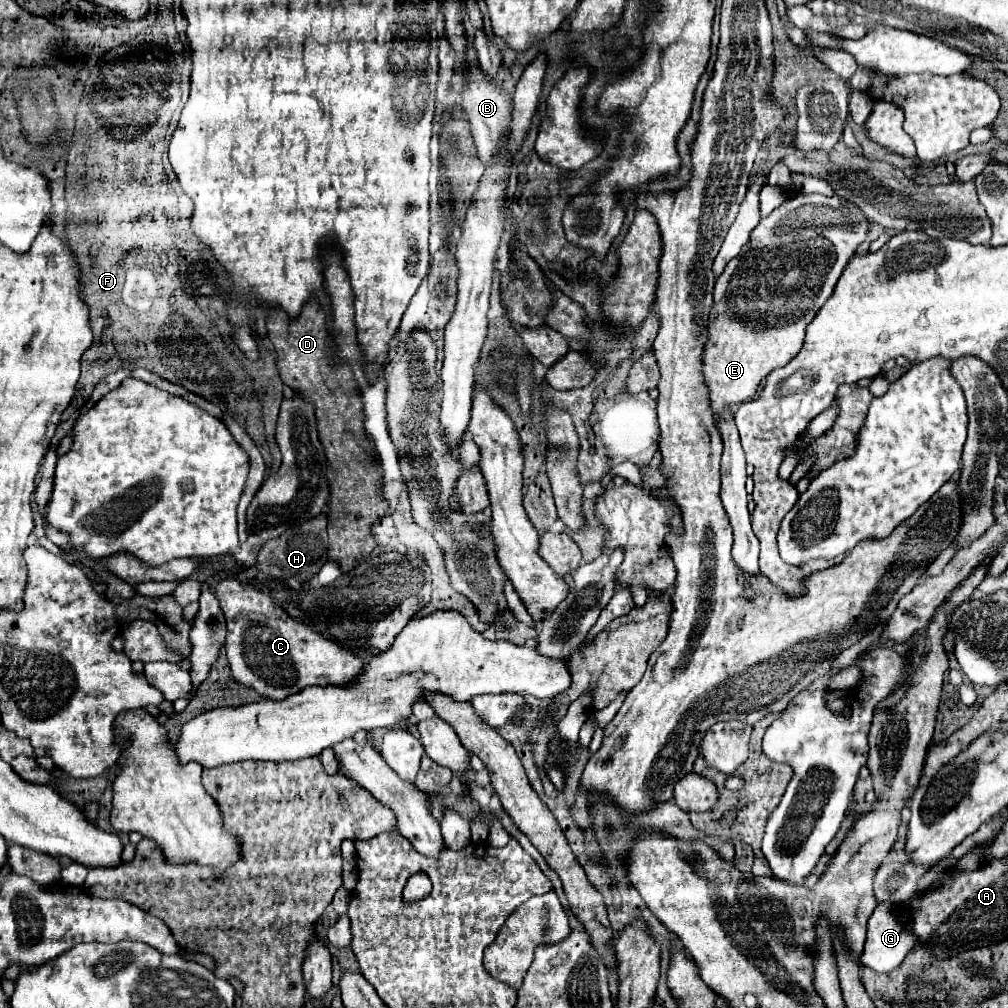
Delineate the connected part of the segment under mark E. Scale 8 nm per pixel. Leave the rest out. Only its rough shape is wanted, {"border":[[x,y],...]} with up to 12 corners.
{"border":[[788,197],[714,289],[718,419],[804,343],[868,221]]}

